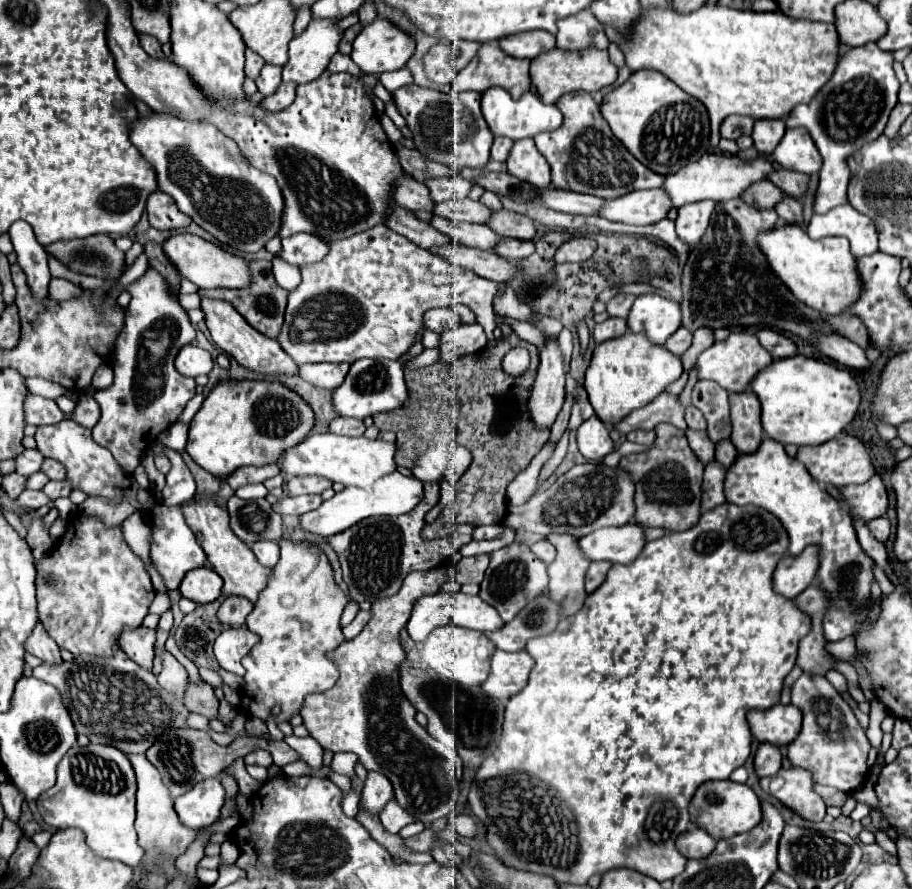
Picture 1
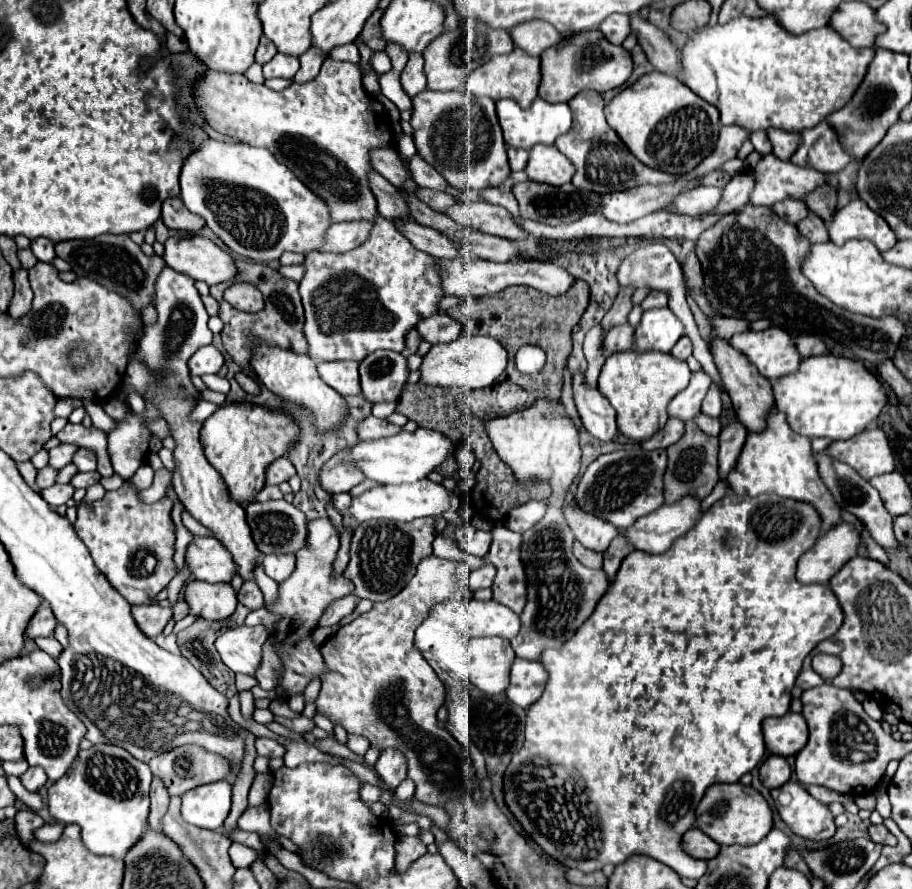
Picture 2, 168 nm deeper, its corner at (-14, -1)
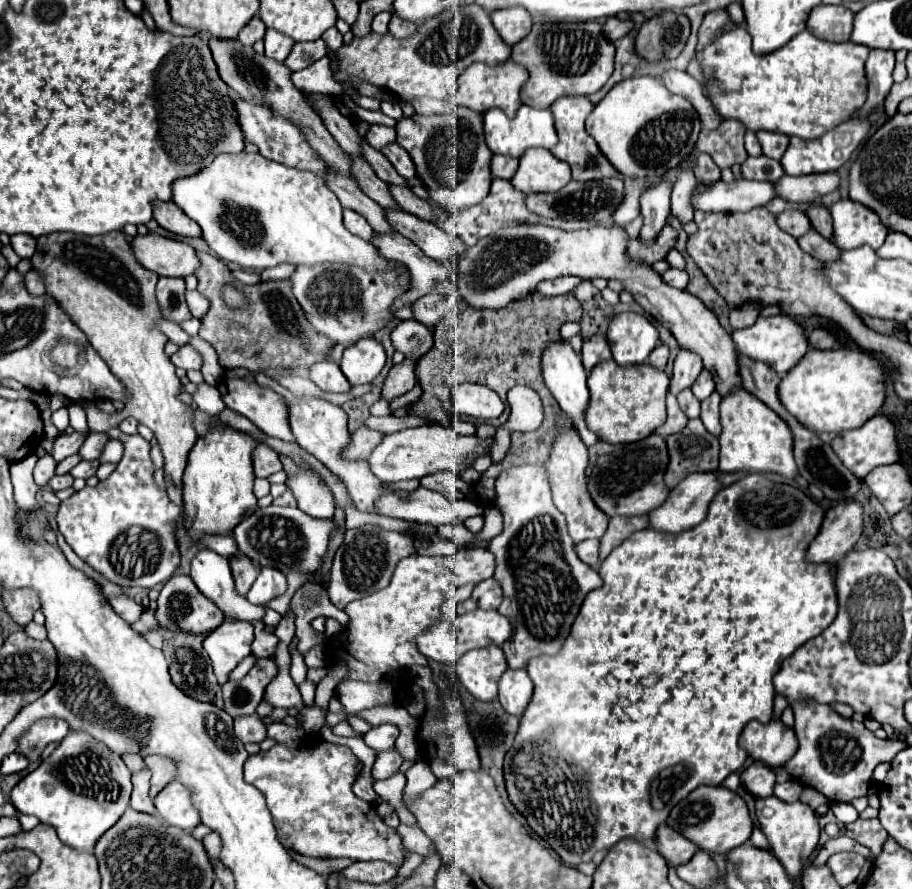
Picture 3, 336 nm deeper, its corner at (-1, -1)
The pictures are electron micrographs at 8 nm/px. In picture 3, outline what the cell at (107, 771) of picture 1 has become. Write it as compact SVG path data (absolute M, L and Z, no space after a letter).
M70 731L60 747L12 789L12 803L20 813L34 815L40 823L54 825L60 841L68 847L94 851L98 839L128 809L130 793L130 771L122 757L114 755L104 743L90 735Z

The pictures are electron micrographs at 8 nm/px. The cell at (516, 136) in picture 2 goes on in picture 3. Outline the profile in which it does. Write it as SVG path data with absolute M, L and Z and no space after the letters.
M522 105L514 119L506 117L506 113L496 107L488 109L484 113L484 135L486 135L486 143L492 153L504 153L504 155L512 155L512 157L520 157L530 147L552 149L558 143L552 111L550 109L534 109L530 105Z

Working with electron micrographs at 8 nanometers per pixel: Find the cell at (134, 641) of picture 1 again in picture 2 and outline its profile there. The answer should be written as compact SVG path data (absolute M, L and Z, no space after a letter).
M157 603L153 605L139 605L139 607L131 607L133 619L137 621L139 629L149 635L151 639L155 639L155 635L159 635L163 631L163 627L167 625L167 621L171 619L171 607L161 607Z

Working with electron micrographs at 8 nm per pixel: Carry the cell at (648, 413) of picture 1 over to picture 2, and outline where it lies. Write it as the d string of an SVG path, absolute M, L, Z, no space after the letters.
M693 371L689 387L679 391L669 403L669 415L679 417L683 421L693 419L701 407L703 397L707 395L709 385L711 385L711 377L705 371Z

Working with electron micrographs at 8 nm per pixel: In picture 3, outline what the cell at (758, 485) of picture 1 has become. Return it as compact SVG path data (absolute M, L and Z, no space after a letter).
M746 389L734 391L722 399L722 435L720 439L720 471L722 473L778 473L788 481L798 477L794 463L794 437L788 423L766 407L760 399L754 399Z

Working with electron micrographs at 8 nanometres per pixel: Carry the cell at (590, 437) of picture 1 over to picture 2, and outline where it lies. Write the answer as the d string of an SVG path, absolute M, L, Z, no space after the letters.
M575 371L571 377L573 401L581 415L585 429L599 441L611 441L617 433L615 409L599 391L599 387L589 387L585 383L585 371Z

